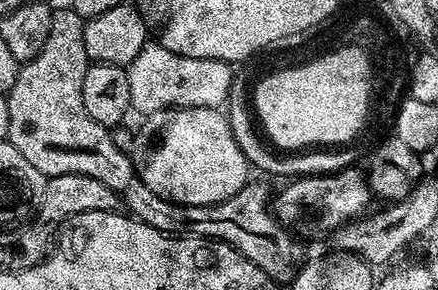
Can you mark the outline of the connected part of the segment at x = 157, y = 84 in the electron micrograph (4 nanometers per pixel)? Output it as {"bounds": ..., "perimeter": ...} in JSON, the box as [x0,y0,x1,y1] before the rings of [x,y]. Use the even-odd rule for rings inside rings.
{"bounds":[127,40,235,116],"perimeter":[[[156,40],[146,42],[143,52],[135,56],[135,60],[127,69],[131,86],[129,105],[134,111],[138,110],[141,116],[148,116],[157,110],[172,110],[179,106],[212,110],[224,107],[229,101],[235,71],[230,63],[223,60],[179,56],[163,48]]]}

